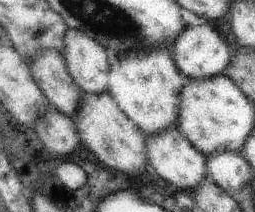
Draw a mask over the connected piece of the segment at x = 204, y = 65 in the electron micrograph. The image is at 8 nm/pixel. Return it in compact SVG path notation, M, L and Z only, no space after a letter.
M211 21L187 26L174 43L174 51L177 65L191 79L225 74L235 53Z

